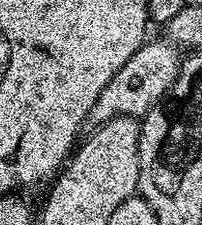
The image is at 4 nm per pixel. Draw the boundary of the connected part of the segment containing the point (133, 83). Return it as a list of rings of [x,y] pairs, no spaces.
[[[167,39],[145,40],[140,49],[134,51],[130,59],[126,59],[122,71],[118,71],[118,75],[114,75],[114,79],[110,79],[106,87],[102,87],[102,95],[98,95],[98,103],[94,103],[87,124],[92,127],[104,125],[115,117],[143,118],[144,114],[169,96],[172,85],[180,73],[181,60],[181,50],[173,42]]]

